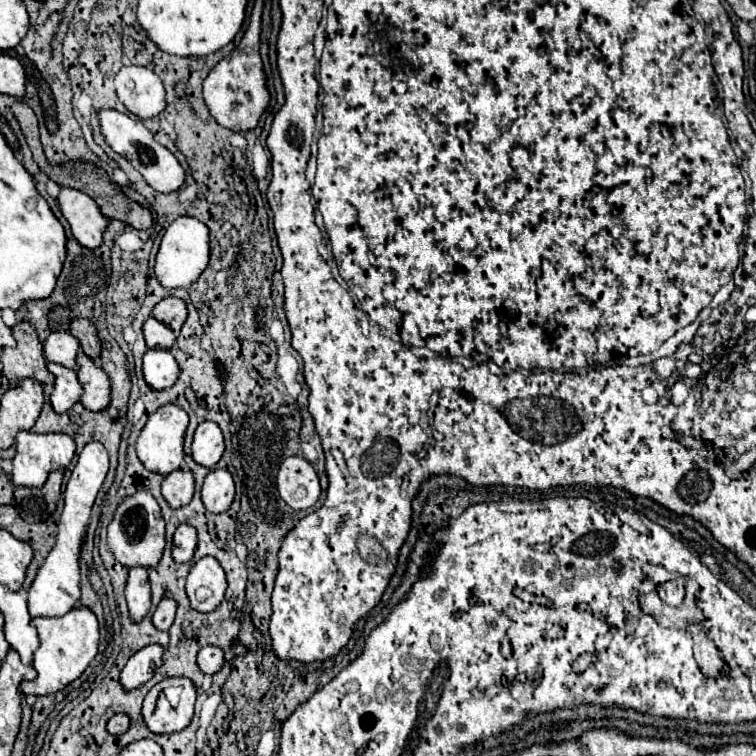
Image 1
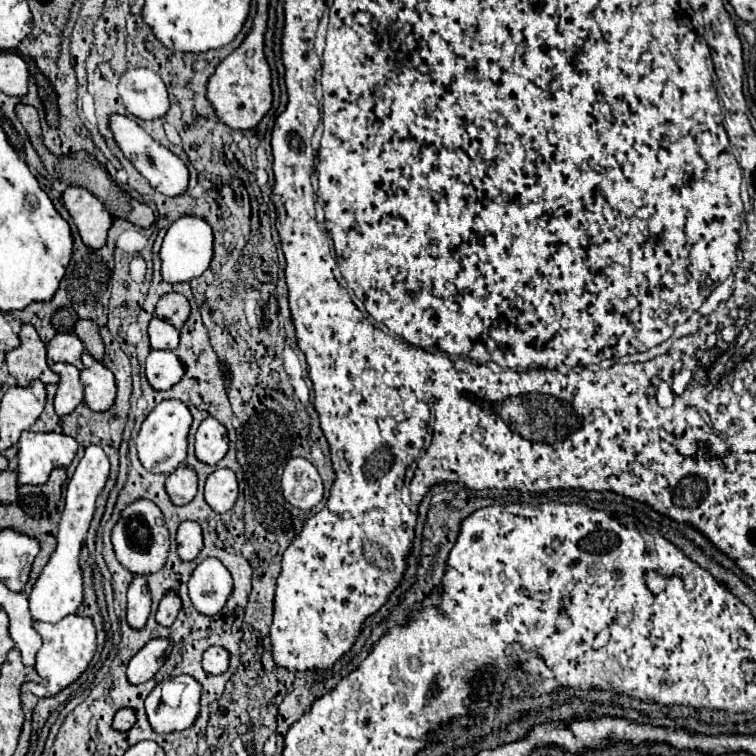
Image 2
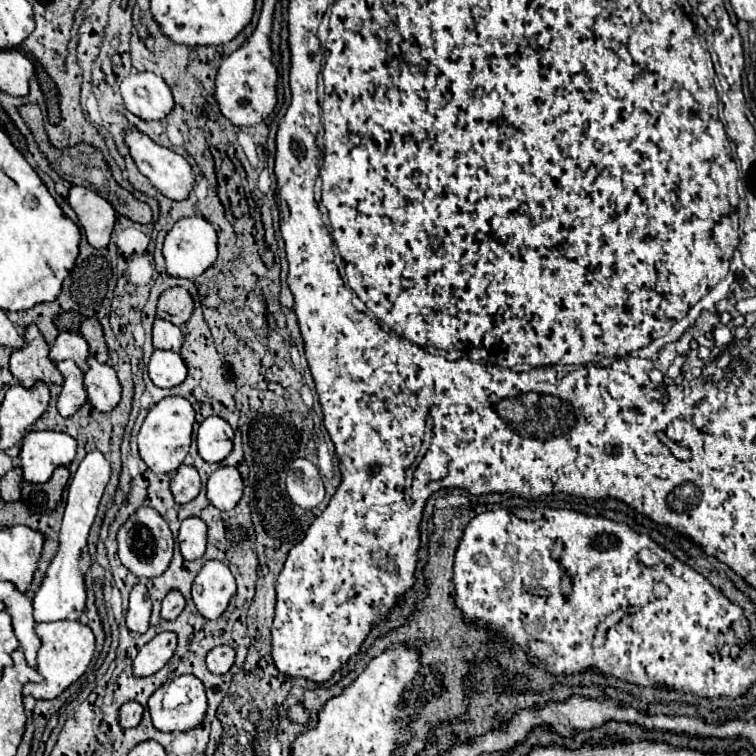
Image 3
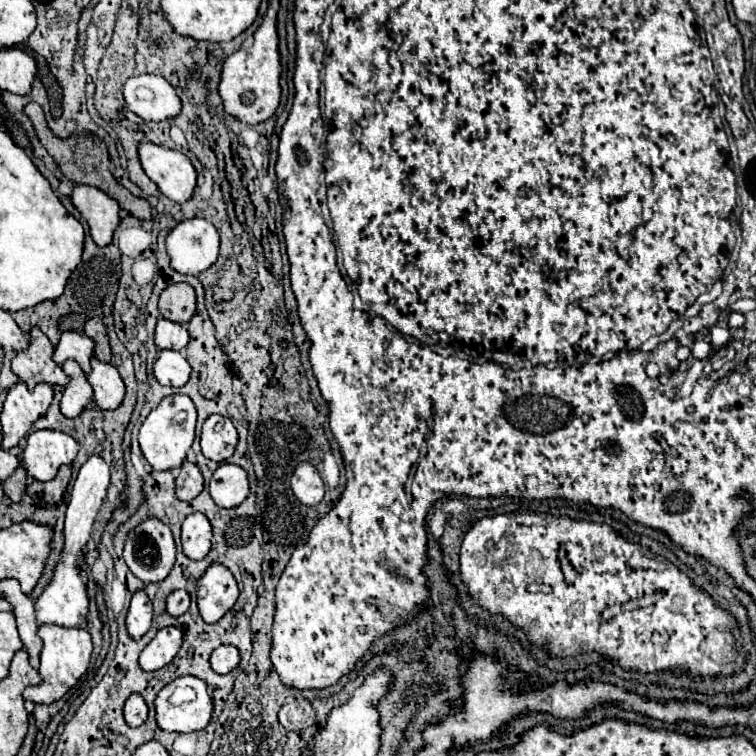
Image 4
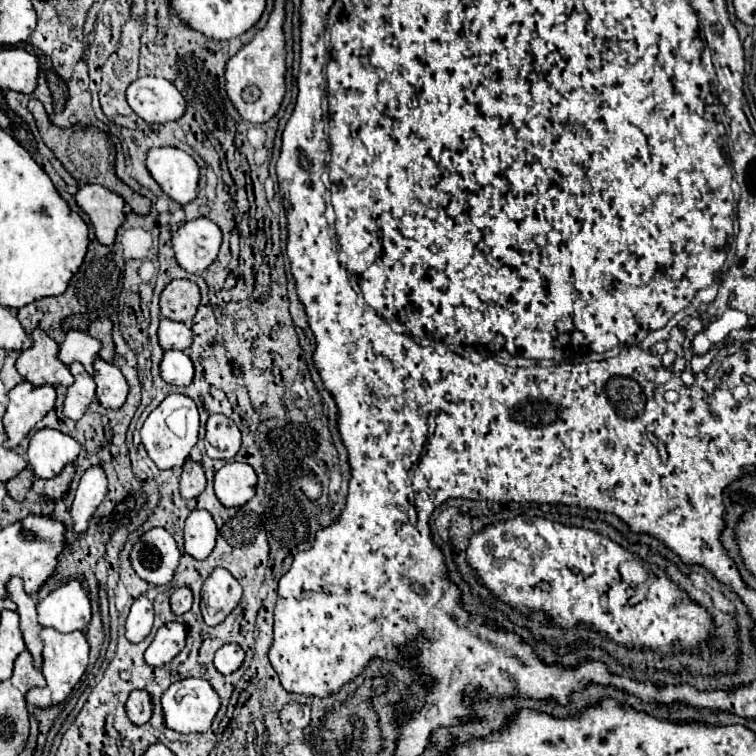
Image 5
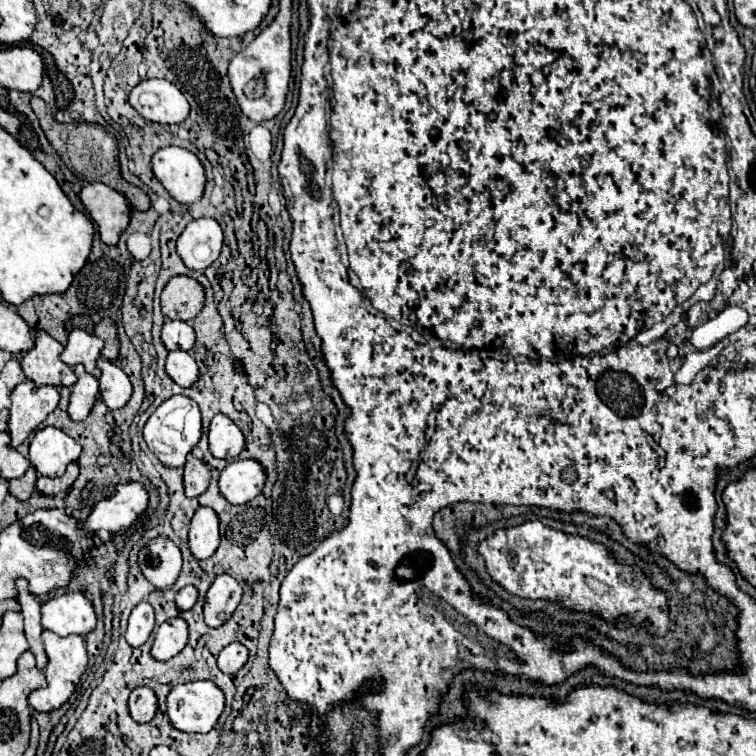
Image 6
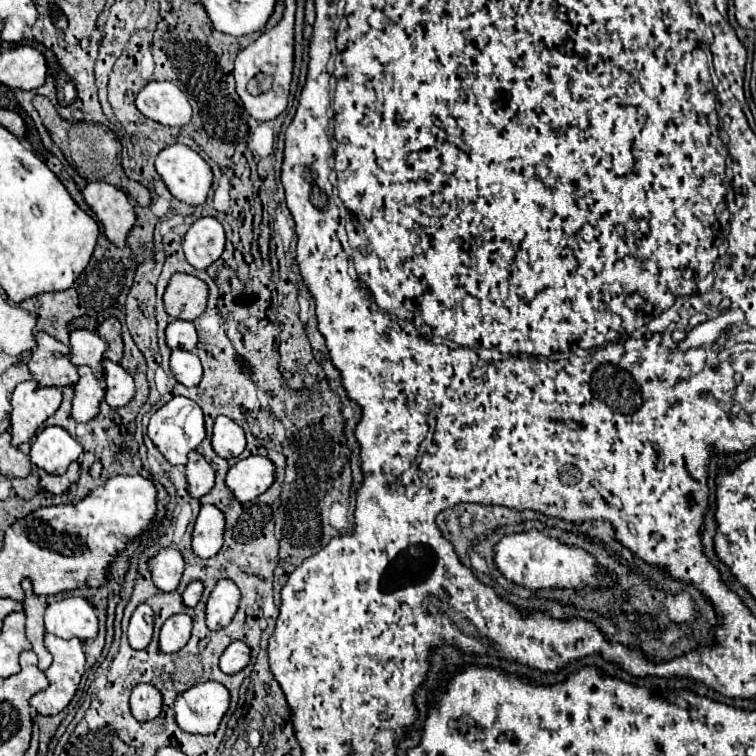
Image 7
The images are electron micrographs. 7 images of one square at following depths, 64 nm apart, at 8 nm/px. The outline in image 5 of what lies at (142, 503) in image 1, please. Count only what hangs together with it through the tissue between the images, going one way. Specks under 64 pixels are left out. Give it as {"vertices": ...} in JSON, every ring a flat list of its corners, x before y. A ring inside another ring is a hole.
{"vertices":[[152,528,134,544,130,552,136,574,154,586,166,586,180,564,176,540,164,528]]}

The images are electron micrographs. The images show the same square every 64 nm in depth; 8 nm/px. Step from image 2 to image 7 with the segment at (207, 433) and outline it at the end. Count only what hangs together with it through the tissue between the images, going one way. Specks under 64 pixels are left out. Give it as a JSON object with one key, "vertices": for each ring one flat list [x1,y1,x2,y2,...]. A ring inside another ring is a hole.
{"vertices":[[218,416,212,434,212,448,222,458,238,458,246,448,246,434,242,426,226,416]]}

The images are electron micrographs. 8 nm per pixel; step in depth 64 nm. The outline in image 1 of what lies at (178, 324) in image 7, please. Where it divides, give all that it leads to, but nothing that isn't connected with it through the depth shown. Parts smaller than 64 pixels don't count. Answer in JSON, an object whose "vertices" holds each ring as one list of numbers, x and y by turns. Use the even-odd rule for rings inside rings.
{"vertices":[[148,318,142,330,144,330,144,338,146,338,148,348,170,350,176,342,176,334,172,330,168,330,168,326,158,322,156,318]]}

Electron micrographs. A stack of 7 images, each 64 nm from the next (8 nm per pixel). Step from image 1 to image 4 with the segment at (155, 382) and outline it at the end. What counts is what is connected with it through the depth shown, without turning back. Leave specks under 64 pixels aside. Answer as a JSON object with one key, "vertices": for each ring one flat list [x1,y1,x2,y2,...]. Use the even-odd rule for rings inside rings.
{"vertices":[[160,350,158,360,154,364,154,376,164,386,184,386,190,378,188,360,176,350]]}

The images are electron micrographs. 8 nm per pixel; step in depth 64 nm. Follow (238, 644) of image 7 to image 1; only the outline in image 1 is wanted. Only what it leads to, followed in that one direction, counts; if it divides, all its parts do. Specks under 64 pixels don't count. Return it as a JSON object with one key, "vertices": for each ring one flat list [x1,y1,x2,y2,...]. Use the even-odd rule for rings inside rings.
{"vertices":[[204,646,198,652,198,666,204,674,216,674,224,668,224,652,218,646]]}

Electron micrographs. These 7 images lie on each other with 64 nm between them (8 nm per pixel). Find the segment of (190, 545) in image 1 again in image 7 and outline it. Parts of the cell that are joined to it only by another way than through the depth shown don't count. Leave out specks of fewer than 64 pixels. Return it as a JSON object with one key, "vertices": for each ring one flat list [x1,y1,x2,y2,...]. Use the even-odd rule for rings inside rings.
{"vertices":[[204,504,192,532,194,554,200,558,216,556,224,542,224,530,226,530,224,512,212,504]]}

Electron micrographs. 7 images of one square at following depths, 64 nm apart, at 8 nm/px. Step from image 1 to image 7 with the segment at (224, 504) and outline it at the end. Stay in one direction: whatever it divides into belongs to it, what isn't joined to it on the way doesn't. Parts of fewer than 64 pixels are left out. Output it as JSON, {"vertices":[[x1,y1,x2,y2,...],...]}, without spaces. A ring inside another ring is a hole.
{"vertices":[[248,456,228,470,226,484,236,500,250,502,272,486,274,476,276,464,268,456]]}

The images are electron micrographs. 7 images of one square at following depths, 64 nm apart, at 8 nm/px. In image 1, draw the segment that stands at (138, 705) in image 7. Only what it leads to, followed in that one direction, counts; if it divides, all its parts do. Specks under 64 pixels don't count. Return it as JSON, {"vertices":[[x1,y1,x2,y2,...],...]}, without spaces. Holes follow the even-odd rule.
{"vertices":[[114,714,114,716,108,720,108,724,106,724,108,732,110,732,110,734,116,734,116,736,124,734,124,732,128,730,128,726,130,726,130,718,128,718,126,714]]}

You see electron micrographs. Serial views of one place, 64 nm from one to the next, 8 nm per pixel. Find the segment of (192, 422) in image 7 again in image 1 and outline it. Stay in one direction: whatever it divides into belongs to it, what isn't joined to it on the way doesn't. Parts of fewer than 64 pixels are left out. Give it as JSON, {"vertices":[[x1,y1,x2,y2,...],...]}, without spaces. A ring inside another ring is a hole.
{"vertices":[[160,406,144,424,138,442,136,442,136,452,140,462,144,464,146,470,156,472,156,474,170,474,174,470,178,470,184,462,184,434,188,428,188,414,184,410,180,410,180,406]]}

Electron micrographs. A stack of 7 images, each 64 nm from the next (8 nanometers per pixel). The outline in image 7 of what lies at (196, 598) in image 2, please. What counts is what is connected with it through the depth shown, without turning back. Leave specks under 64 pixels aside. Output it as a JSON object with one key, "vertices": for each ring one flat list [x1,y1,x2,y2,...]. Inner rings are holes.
{"vertices":[[220,580,212,590,206,604,206,626,210,630,222,630,230,624,240,604,240,590,232,580]]}

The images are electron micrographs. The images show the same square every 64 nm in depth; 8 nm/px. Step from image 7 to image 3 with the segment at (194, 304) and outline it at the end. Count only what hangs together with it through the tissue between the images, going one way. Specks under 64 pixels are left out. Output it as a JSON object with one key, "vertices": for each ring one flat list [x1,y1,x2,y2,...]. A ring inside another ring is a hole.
{"vertices":[[174,286,160,294,160,300,158,300,160,318,164,318,176,326,184,326,188,322,188,318,192,316,192,312,194,312,194,300,186,288]]}

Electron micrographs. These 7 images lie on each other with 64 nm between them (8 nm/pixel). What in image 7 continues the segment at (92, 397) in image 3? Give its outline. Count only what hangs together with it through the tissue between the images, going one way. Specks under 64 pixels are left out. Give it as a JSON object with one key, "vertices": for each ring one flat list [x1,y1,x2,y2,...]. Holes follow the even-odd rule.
{"vertices":[[104,360,102,366,104,366,104,380,106,380,106,402,112,408,126,406,136,394,132,376,112,360]]}

